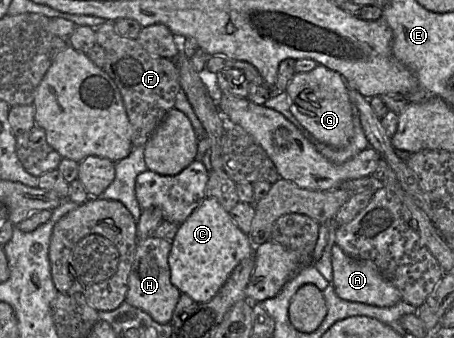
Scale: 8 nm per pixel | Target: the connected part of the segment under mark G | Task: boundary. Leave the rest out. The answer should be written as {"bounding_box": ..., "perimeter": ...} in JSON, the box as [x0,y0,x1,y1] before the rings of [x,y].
{"bounding_box":[285,65,354,149],"perimeter":[[[317,65],[309,72],[295,72],[285,92],[289,97],[290,112],[299,123],[319,142],[340,149],[349,144],[354,133],[349,89],[350,87],[338,72]]]}

